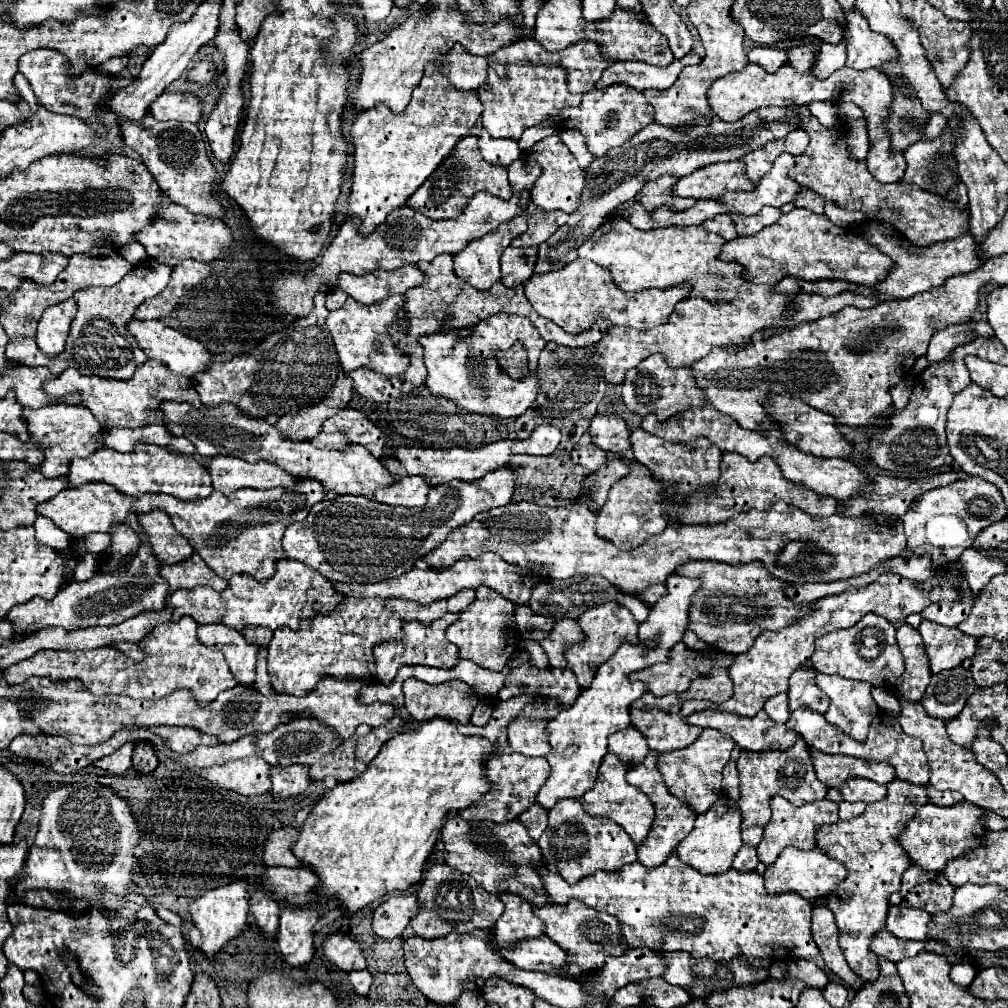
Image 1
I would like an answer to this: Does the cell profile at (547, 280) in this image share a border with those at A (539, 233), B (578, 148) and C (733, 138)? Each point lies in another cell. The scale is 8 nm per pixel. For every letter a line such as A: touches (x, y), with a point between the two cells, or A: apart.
A: apart
B: apart
C: touches (556, 270)

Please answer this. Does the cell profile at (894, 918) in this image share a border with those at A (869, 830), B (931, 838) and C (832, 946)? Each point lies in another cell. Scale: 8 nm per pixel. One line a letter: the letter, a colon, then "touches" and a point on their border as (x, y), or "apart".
A: touches (886, 916)
B: apart
C: apart

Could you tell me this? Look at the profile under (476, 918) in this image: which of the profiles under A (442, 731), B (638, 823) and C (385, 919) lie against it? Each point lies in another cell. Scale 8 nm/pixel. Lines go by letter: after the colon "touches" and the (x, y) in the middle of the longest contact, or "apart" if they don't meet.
A: touches (422, 877)
B: apart
C: touches (417, 908)

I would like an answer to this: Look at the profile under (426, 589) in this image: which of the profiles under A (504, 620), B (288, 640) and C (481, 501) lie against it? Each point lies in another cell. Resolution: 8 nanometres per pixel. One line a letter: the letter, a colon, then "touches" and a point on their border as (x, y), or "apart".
A: touches (496, 592)
B: touches (364, 598)
C: touches (374, 582)

